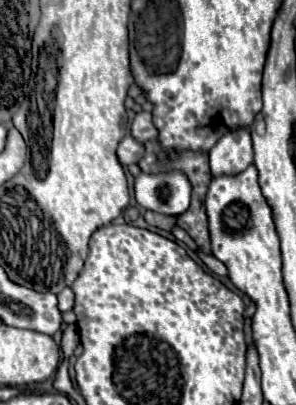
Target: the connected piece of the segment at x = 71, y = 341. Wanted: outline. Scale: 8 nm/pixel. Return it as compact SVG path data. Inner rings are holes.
M67 324L65 330L63 330L63 336L61 336L61 350L67 358L73 356L75 348L79 344L79 332L77 332L77 326L75 324Z

